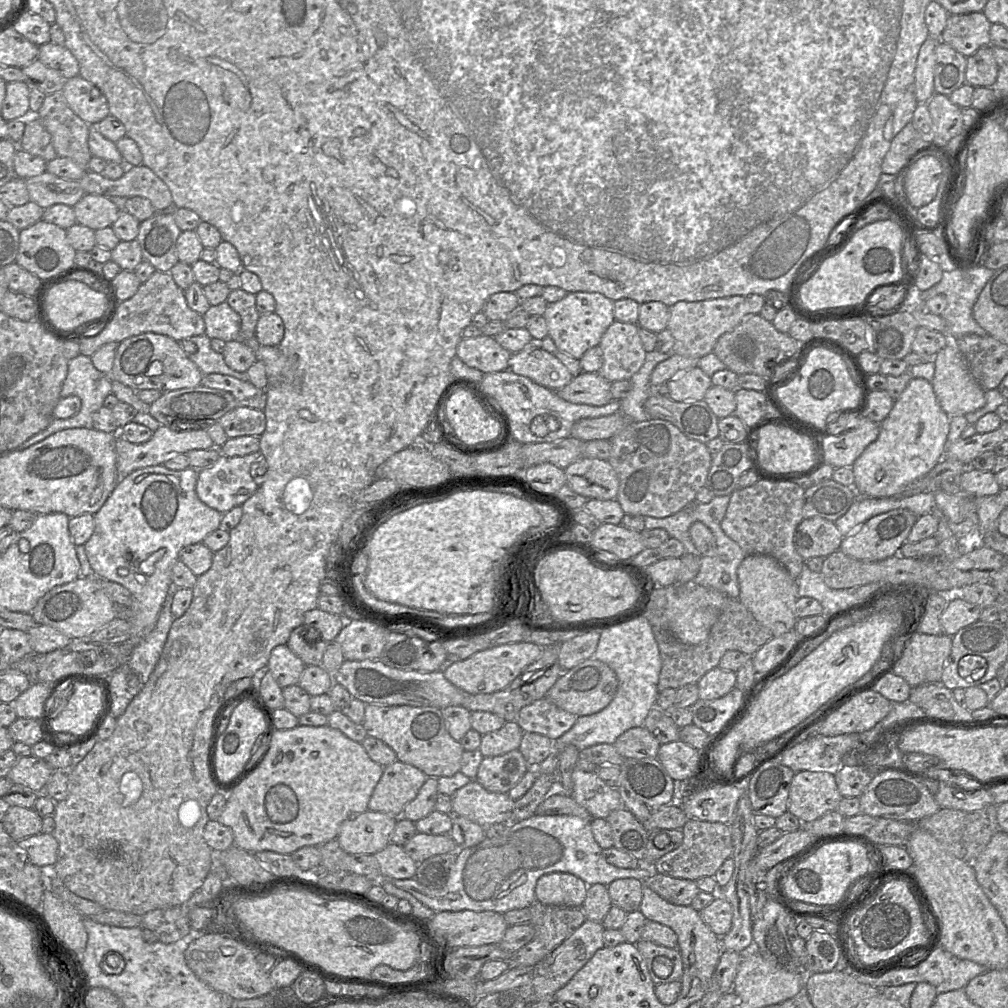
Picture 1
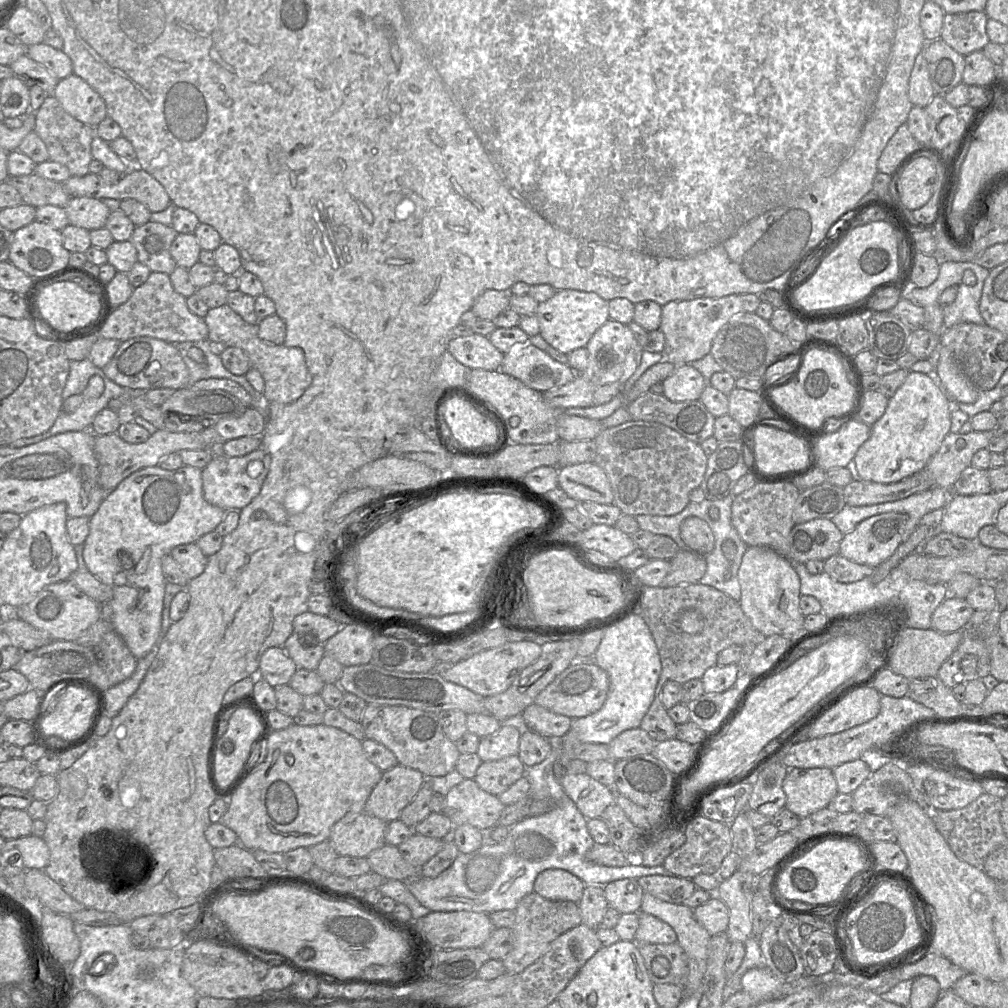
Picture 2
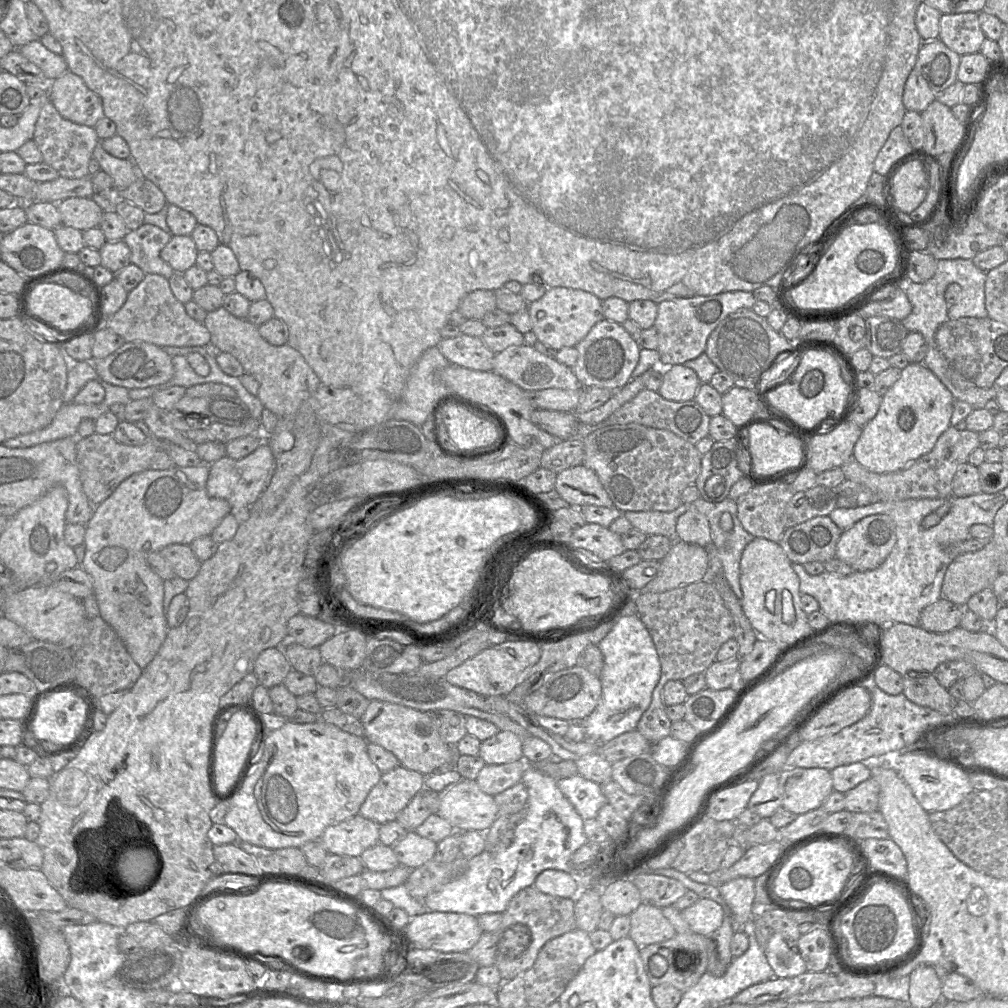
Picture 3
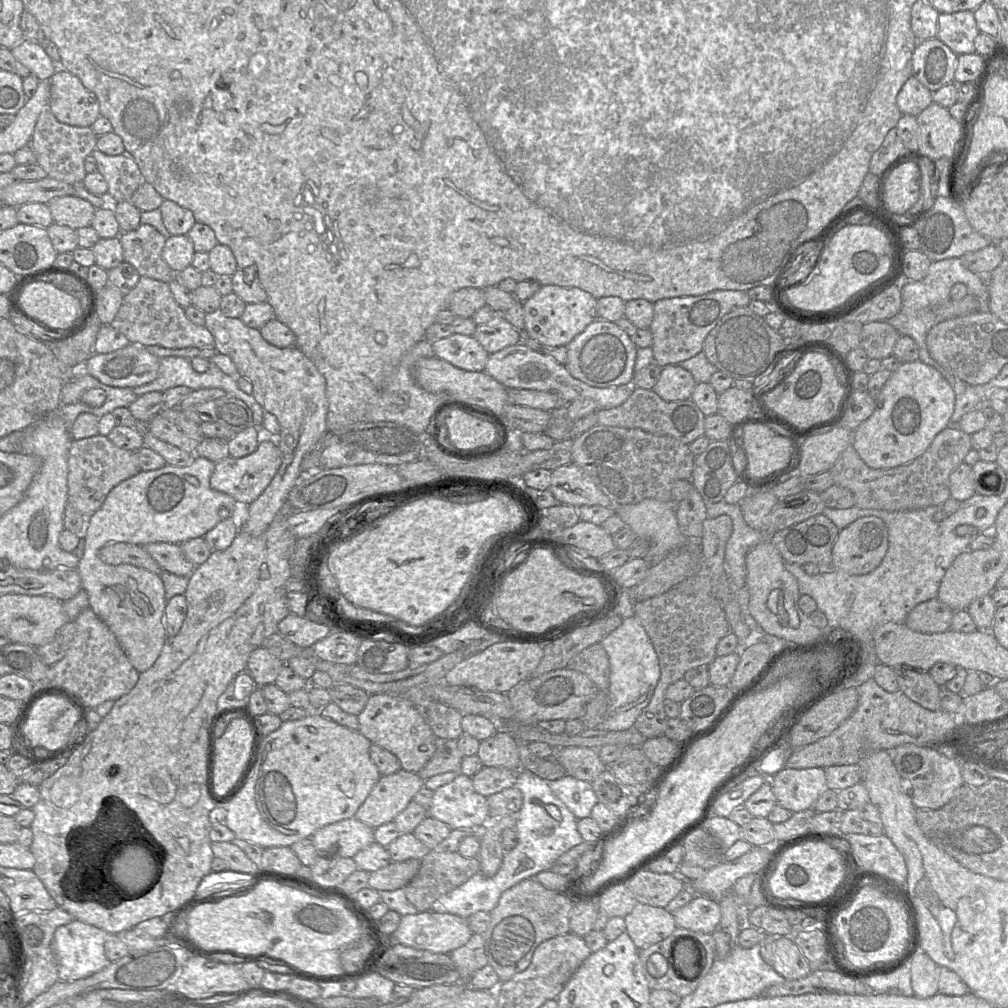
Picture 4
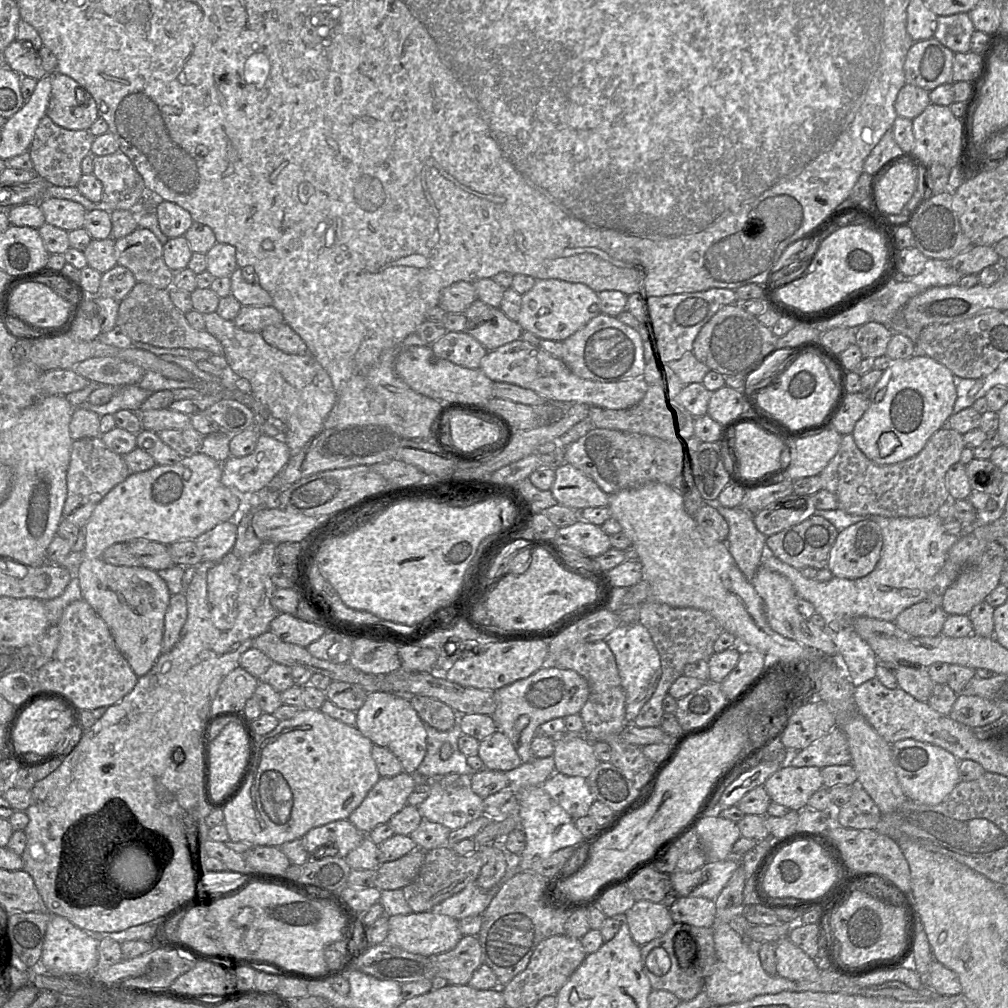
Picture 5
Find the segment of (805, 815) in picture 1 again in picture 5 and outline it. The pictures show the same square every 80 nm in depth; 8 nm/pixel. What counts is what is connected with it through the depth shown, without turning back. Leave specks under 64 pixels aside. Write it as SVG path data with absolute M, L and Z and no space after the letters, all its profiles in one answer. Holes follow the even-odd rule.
M780 767L763 784L772 802L800 812L809 798L824 787L818 767Z

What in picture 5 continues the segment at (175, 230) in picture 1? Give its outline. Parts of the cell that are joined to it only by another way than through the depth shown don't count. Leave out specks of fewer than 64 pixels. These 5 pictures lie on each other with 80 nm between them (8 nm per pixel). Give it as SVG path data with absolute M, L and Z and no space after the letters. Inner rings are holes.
M137 227L132 233L115 240L114 248L117 264L129 269L136 282L161 290L172 287L174 272L166 265L163 244L152 231Z

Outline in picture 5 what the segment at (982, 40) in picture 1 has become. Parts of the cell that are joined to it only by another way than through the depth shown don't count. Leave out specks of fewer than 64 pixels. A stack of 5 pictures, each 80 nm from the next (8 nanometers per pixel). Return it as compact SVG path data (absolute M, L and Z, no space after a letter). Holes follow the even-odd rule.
M968 13L937 16L937 27L933 37L953 53L970 51L970 39L974 32Z

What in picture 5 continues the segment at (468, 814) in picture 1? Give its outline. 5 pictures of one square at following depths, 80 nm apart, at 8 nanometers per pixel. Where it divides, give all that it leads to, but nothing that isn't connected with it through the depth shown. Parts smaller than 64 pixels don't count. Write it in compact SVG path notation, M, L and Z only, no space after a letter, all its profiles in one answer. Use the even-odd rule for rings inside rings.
M447 774L432 781L430 794L418 809L423 820L456 830L482 816L482 804L483 798L472 790L471 776Z

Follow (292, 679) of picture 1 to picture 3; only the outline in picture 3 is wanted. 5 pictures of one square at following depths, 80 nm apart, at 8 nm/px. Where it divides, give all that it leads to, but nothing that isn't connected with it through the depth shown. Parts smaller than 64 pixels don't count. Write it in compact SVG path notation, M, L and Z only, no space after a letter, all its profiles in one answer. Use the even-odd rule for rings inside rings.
M281 647L269 648L257 657L254 671L258 683L266 688L283 684L292 667Z

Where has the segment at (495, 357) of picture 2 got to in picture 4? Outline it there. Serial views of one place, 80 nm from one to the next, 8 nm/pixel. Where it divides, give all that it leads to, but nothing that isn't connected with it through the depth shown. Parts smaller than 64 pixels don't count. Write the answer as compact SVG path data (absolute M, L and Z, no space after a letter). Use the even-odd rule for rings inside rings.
M453 333L432 342L434 356L467 371L484 371L490 354L473 337Z

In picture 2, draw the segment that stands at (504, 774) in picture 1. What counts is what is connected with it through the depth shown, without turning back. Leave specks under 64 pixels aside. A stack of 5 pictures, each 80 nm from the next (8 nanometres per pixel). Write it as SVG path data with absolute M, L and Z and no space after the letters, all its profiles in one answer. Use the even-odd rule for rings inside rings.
M518 755L486 761L478 767L474 780L484 791L498 796L526 774Z

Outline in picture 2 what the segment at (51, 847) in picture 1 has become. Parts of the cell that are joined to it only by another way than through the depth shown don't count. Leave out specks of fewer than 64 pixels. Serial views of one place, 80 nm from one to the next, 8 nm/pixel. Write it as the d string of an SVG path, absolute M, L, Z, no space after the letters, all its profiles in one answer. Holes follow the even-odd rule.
M28 835L5 841L1 851L17 849L23 859L26 869L44 870L50 859L49 848L42 837Z

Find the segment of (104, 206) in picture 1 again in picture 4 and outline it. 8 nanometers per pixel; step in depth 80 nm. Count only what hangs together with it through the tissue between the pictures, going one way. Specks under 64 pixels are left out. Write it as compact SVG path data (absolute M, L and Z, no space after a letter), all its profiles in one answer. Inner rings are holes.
M75 195L55 197L47 205L54 223L75 230L90 226L96 211L89 201Z

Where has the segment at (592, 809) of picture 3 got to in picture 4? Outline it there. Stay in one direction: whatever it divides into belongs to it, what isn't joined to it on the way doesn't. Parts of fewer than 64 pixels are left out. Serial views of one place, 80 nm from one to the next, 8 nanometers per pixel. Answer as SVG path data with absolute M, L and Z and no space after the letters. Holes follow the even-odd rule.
M565 775L547 781L552 792L567 806L579 820L591 816L594 805L599 801L590 782Z

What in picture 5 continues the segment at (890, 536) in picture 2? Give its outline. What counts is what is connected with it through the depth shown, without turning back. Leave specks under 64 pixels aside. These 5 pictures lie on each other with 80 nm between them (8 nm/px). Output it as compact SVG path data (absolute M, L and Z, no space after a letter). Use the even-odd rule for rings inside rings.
M864 520L839 532L831 550L827 568L834 577L858 579L876 567L883 546L877 523Z

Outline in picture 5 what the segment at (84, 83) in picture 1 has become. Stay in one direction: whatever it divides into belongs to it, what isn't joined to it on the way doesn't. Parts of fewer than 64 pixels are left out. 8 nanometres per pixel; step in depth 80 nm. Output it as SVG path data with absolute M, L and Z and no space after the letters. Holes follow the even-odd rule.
M62 73L53 75L46 115L58 126L69 130L88 129L99 116L91 94Z

